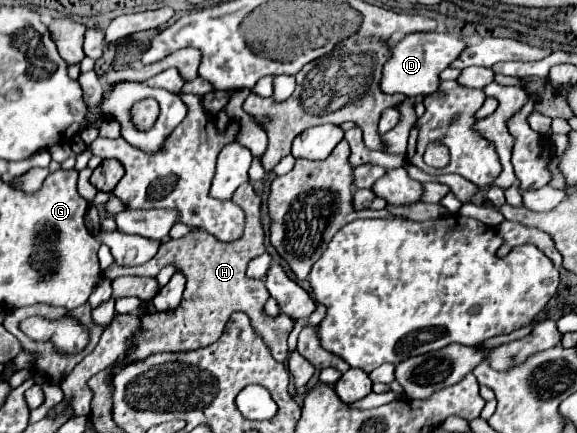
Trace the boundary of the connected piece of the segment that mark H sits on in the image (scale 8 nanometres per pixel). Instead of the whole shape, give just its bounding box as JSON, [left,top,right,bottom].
[104,183,294,369]

